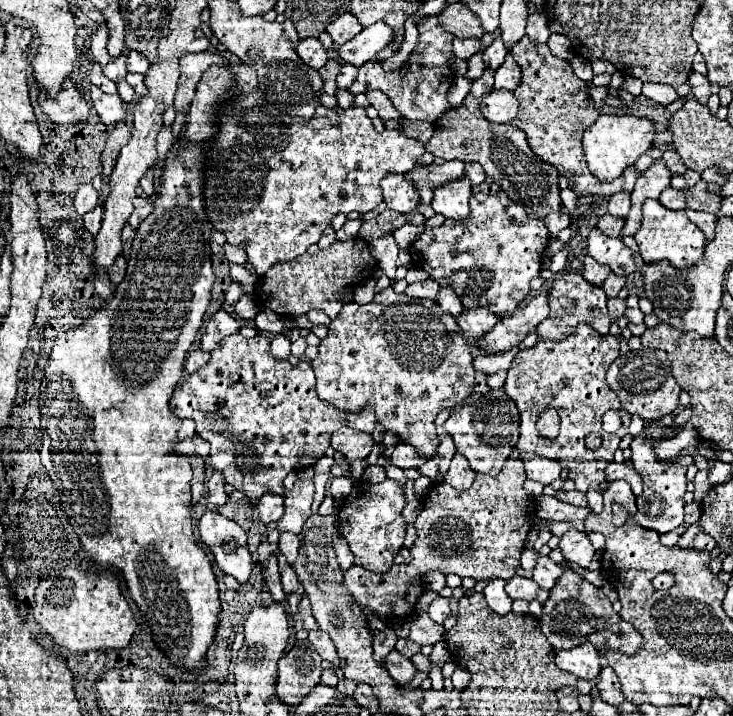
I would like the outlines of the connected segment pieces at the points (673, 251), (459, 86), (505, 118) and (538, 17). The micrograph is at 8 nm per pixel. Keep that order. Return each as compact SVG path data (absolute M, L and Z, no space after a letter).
M646 201L642 207L642 213L644 213L644 219L642 219L642 225L640 225L638 233L634 235L634 239L638 243L638 251L640 251L642 259L646 263L656 263L656 261L666 259L674 267L684 269L684 267L690 267L692 263L696 263L696 259L704 253L706 237L686 217L686 211L672 211L672 209L666 209L660 201Z
M458 77L458 79L452 83L450 93L448 93L448 101L450 101L450 105L452 105L452 107L462 105L462 101L464 101L464 97L468 95L470 87L472 87L472 81L468 81L466 77Z
M492 89L488 95L482 97L480 111L484 119L492 123L510 123L518 113L518 99L506 89L500 91Z
M534 9L530 15L528 15L528 27L526 27L526 33L528 37L534 41L534 43L548 43L548 37L550 37L550 29L548 29L548 19L544 15L542 9Z

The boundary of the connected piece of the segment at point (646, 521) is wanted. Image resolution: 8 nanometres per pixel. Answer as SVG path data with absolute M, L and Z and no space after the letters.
M656 433L656 439L648 441L642 435L634 437L630 449L632 449L632 465L644 479L644 493L636 499L638 513L634 519L644 529L654 529L658 533L668 533L676 529L684 521L684 493L686 493L686 467L680 467L672 461L658 461L654 457L654 445L660 441L660 435Z

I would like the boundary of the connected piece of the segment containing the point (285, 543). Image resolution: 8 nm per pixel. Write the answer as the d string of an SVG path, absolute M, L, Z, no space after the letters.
M280 533L280 541L278 541L278 551L286 557L286 561L292 565L294 559L298 557L298 535L296 533Z

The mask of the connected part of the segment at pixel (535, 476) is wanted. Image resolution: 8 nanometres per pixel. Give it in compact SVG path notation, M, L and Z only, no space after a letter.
M538 457L538 459L532 459L532 461L524 461L524 469L526 469L528 479L538 481L542 485L550 485L552 481L556 481L560 477L560 471L562 471L558 461L544 459L544 457Z

